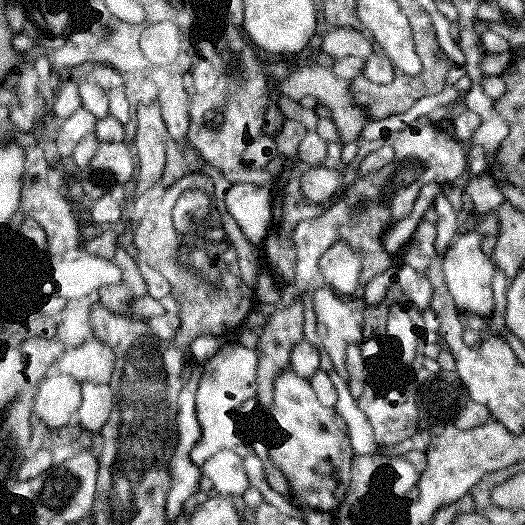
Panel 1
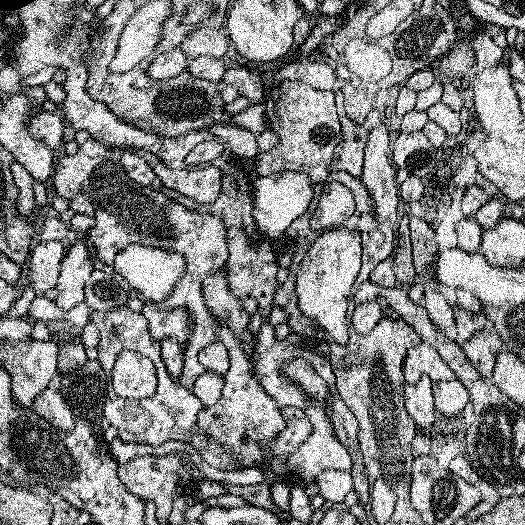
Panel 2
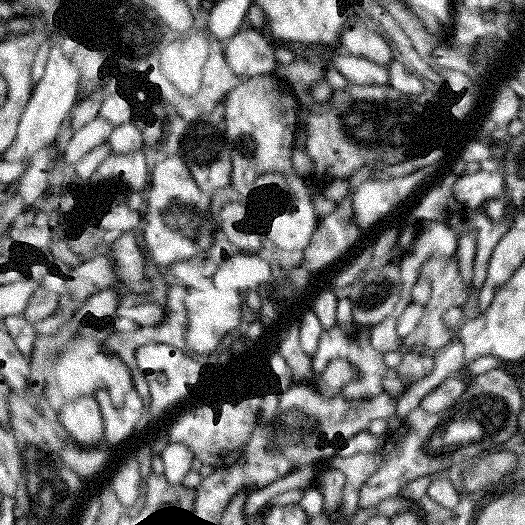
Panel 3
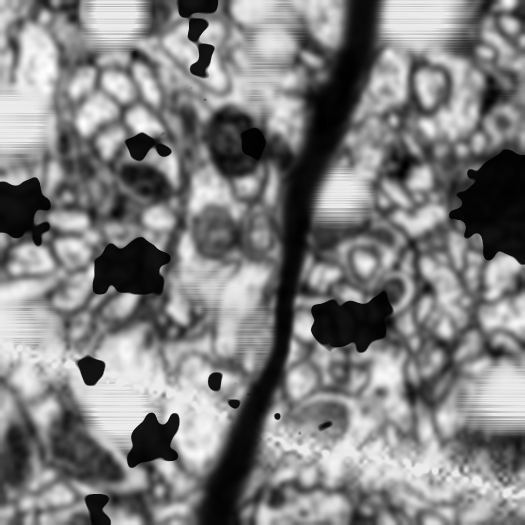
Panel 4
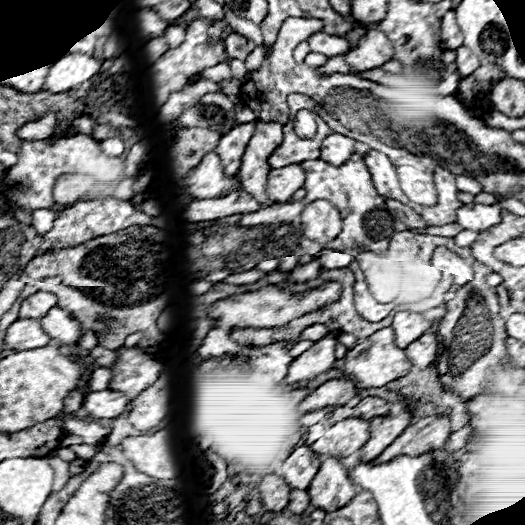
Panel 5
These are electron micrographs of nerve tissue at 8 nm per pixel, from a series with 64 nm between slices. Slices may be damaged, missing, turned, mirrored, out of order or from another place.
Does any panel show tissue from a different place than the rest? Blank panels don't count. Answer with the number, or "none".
none

